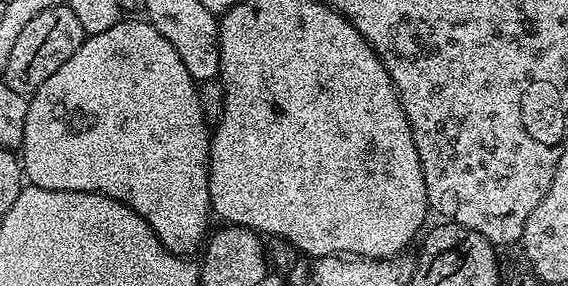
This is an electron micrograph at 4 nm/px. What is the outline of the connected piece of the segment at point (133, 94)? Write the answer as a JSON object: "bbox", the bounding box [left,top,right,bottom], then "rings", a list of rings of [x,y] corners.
{"bbox":[19,19,211,257],"rings":[[[122,19],[108,31],[99,31],[99,35],[94,37],[86,36],[79,51],[75,51],[75,55],[71,55],[71,59],[67,59],[67,63],[63,63],[63,67],[59,67],[59,71],[55,71],[55,75],[51,75],[51,79],[47,79],[47,83],[43,83],[43,87],[39,87],[39,91],[35,91],[32,97],[28,98],[29,110],[23,127],[19,156],[23,162],[23,173],[28,184],[43,187],[47,191],[102,193],[105,197],[131,207],[131,211],[135,211],[152,227],[167,251],[171,251],[177,257],[189,257],[202,248],[207,237],[205,228],[208,227],[209,221],[211,222],[209,208],[211,125],[203,115],[203,107],[199,107],[198,82],[194,81],[187,67],[183,67],[183,59],[179,59],[179,51],[175,51],[175,47],[171,47],[171,43],[167,43],[167,39],[163,39],[163,35],[159,35],[159,31],[155,31],[155,27],[149,24],[148,20],[140,20]]]}

